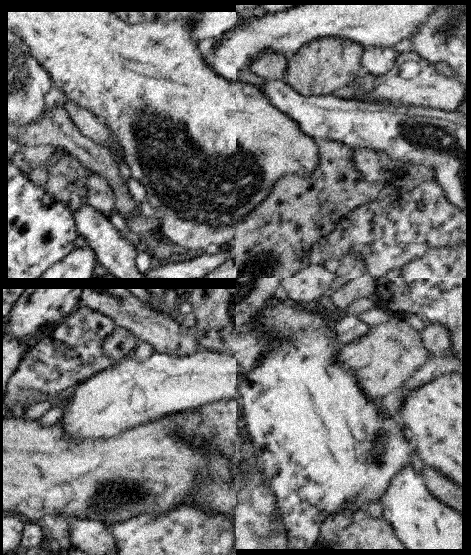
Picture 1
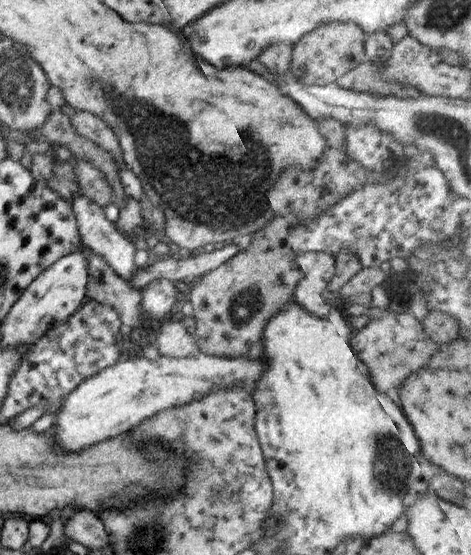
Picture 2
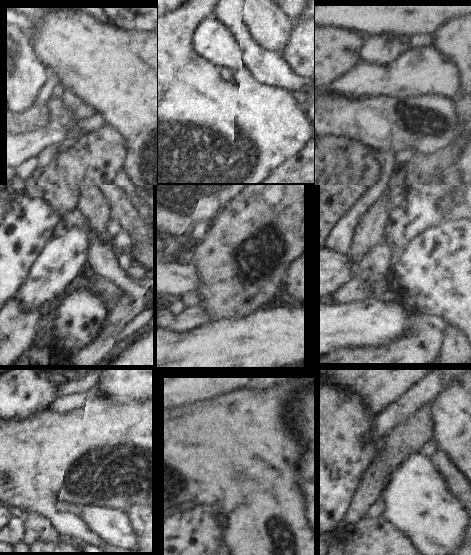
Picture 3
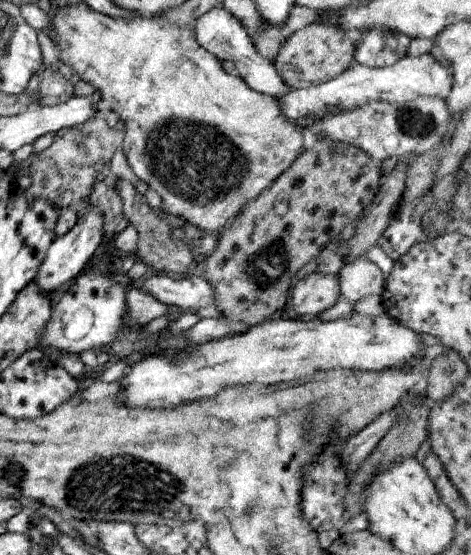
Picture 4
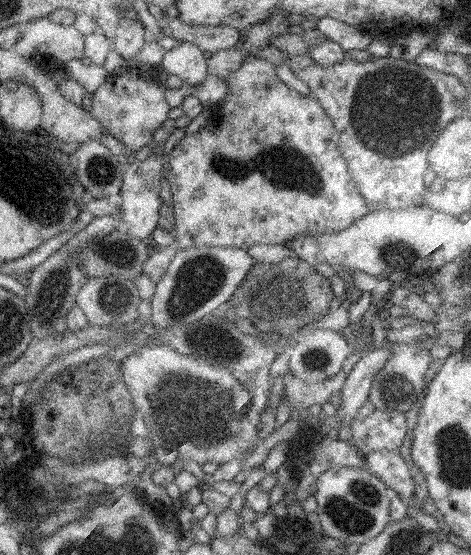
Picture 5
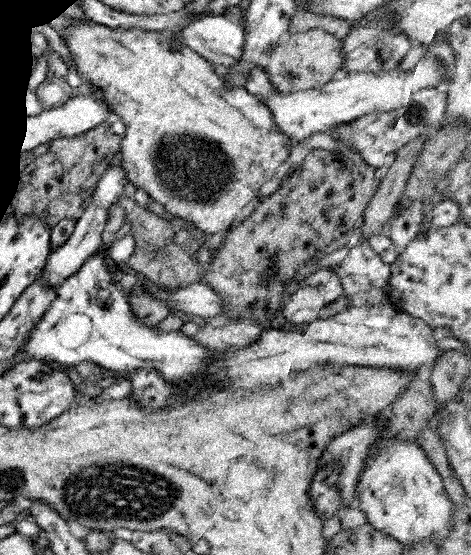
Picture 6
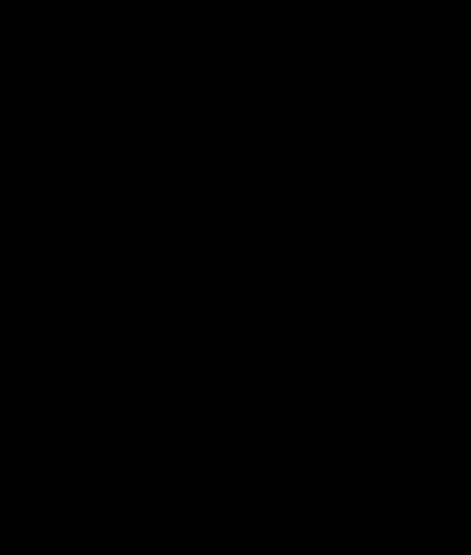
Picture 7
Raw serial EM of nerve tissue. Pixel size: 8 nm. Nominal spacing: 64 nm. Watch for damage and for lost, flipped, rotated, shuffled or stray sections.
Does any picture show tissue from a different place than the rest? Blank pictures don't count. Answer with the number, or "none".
5

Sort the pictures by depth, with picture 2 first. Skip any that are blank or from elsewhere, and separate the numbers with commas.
2, 1, 3, 4, 6

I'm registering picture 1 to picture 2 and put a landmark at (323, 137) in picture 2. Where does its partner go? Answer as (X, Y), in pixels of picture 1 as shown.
(324, 151)

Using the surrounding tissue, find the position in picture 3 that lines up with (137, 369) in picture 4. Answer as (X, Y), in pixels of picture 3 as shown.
(136, 354)

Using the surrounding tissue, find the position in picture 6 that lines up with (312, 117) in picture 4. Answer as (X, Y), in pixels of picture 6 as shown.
(308, 124)

